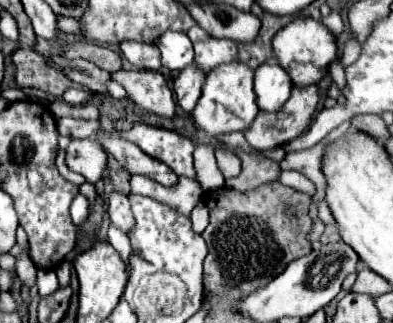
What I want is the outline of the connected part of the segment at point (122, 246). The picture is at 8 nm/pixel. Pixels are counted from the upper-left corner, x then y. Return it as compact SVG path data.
M110 225L110 229L108 229L108 239L110 239L110 245L120 253L120 259L124 261L126 271L130 271L130 255L132 255L132 247L130 247L128 237L122 235L122 231L118 231L118 227Z

